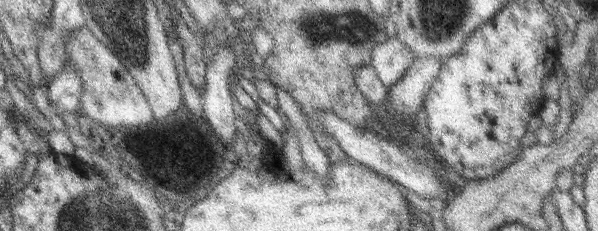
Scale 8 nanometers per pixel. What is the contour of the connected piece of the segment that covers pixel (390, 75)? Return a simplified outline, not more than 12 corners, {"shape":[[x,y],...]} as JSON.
{"shape":[[397,36],[375,44],[369,67],[385,87],[414,60]]}

